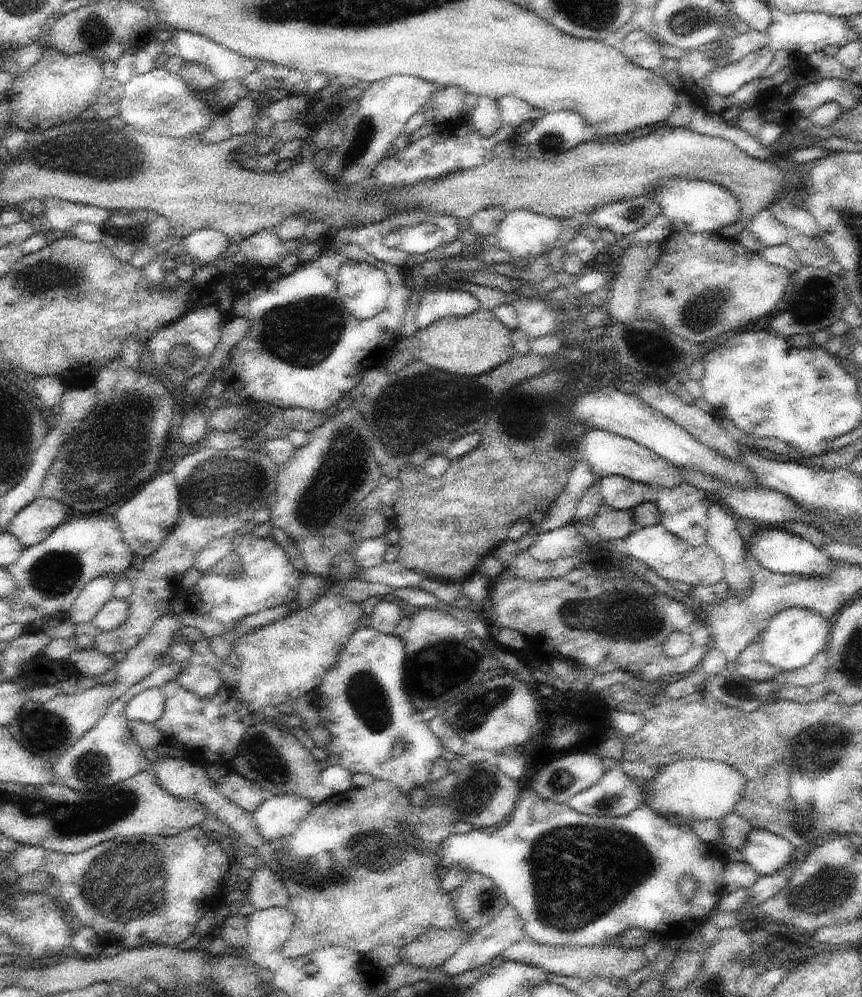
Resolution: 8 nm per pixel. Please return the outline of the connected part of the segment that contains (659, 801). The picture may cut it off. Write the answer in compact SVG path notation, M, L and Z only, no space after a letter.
M696 757L663 766L651 781L643 783L642 786L645 804L663 817L680 816L684 823L705 821L708 819L722 822L723 818L726 818L726 815L735 811L735 806L741 799L747 782L744 775L738 769L732 768L725 762Z

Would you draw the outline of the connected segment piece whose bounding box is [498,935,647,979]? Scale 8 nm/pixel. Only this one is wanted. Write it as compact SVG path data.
M525 935L525 938L520 940L520 942L506 948L498 956L498 961L514 961L534 965L546 972L583 979L589 979L590 977L628 978L629 974L642 970L646 960L647 958L643 955L642 950L622 945L607 945L603 947L581 947L573 944L564 946L541 945L534 942L528 935Z

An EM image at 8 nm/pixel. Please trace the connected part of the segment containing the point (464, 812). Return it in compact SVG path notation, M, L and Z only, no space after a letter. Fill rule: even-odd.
M494 761L459 766L458 784L448 796L448 806L460 822L470 822L476 829L502 827L510 822L521 795L521 784L504 774Z

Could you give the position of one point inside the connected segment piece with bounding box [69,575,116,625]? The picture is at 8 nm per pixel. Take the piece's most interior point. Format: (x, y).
(96, 593)

